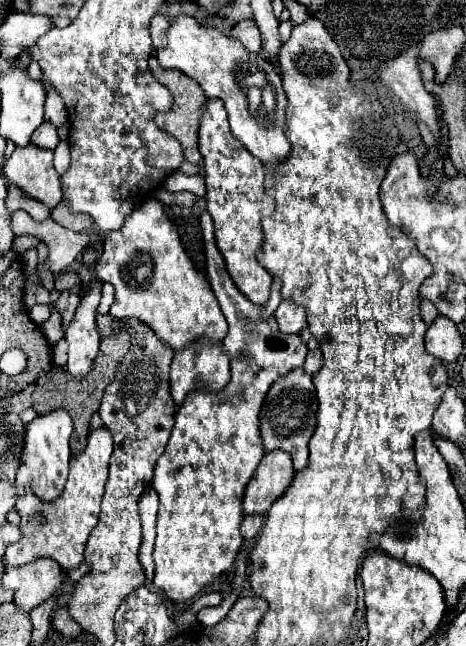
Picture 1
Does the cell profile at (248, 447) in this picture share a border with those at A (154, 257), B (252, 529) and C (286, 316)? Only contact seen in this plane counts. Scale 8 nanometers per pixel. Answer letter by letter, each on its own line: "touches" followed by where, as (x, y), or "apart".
A: touches (219, 306)
B: touches (240, 530)
C: touches (280, 330)

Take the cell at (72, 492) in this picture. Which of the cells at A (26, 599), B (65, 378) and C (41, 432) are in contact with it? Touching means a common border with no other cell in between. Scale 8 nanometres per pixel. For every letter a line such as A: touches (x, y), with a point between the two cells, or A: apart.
A: touches (36, 560)
B: touches (85, 445)
C: touches (59, 495)

